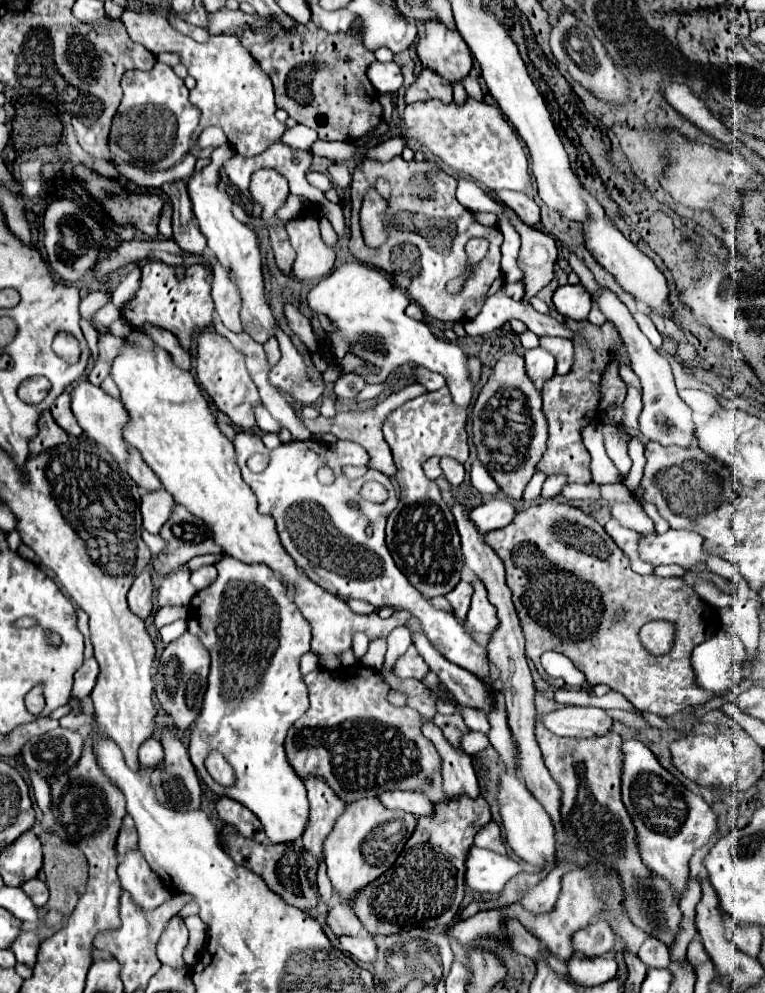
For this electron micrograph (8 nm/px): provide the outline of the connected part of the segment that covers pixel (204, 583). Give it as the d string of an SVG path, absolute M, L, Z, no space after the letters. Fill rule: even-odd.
M204 565L196 571L192 571L192 585L202 591L206 587L210 587L216 581L216 567L214 565Z

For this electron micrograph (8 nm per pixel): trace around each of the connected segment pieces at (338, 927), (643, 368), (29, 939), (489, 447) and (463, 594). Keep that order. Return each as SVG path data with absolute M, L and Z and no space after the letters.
M344 905L332 907L332 911L328 913L328 925L332 927L336 937L342 937L342 935L360 937L360 935L368 933L364 929L364 925L360 923L360 919L356 917L356 913L350 907L344 907Z
M604 289L602 297L600 297L600 311L606 315L606 319L610 319L620 337L626 343L628 355L630 355L630 363L634 373L640 377L642 381L642 391L644 391L644 411L640 415L640 431L646 439L656 441L660 445L690 445L690 441L694 439L694 421L692 421L692 409L678 397L676 387L674 387L674 375L670 369L670 363L666 357L662 357L652 345L650 341L640 333L634 317L630 315L628 307L608 289Z
M20 931L20 935L14 939L10 949L14 951L14 955L20 963L26 963L32 967L36 963L38 947L40 947L40 939L34 931Z
M508 353L496 363L494 373L474 403L472 421L474 445L478 449L480 461L484 461L500 489L518 501L536 471L536 463L544 455L548 439L548 423L542 413L542 397L526 375L524 359L520 355Z
M460 581L450 593L444 595L446 601L452 605L454 615L464 623L468 609L470 609L470 597L472 597L472 585L466 581Z

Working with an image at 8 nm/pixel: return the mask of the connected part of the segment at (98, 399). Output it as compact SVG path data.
M80 379L74 383L74 387L70 389L70 397L72 397L72 413L78 419L78 425L84 429L84 433L96 443L104 445L118 463L124 463L128 459L128 451L122 439L122 427L128 421L128 413L124 411L120 399L110 397L106 391L102 391L100 387L92 385L86 379Z

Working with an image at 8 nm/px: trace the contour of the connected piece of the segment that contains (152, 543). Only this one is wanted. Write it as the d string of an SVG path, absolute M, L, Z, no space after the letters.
M142 531L142 539L144 539L144 543L150 547L150 551L152 551L152 555L160 555L166 547L166 543L164 543L164 539L160 537L160 535L152 535L152 533L148 533L148 531Z

